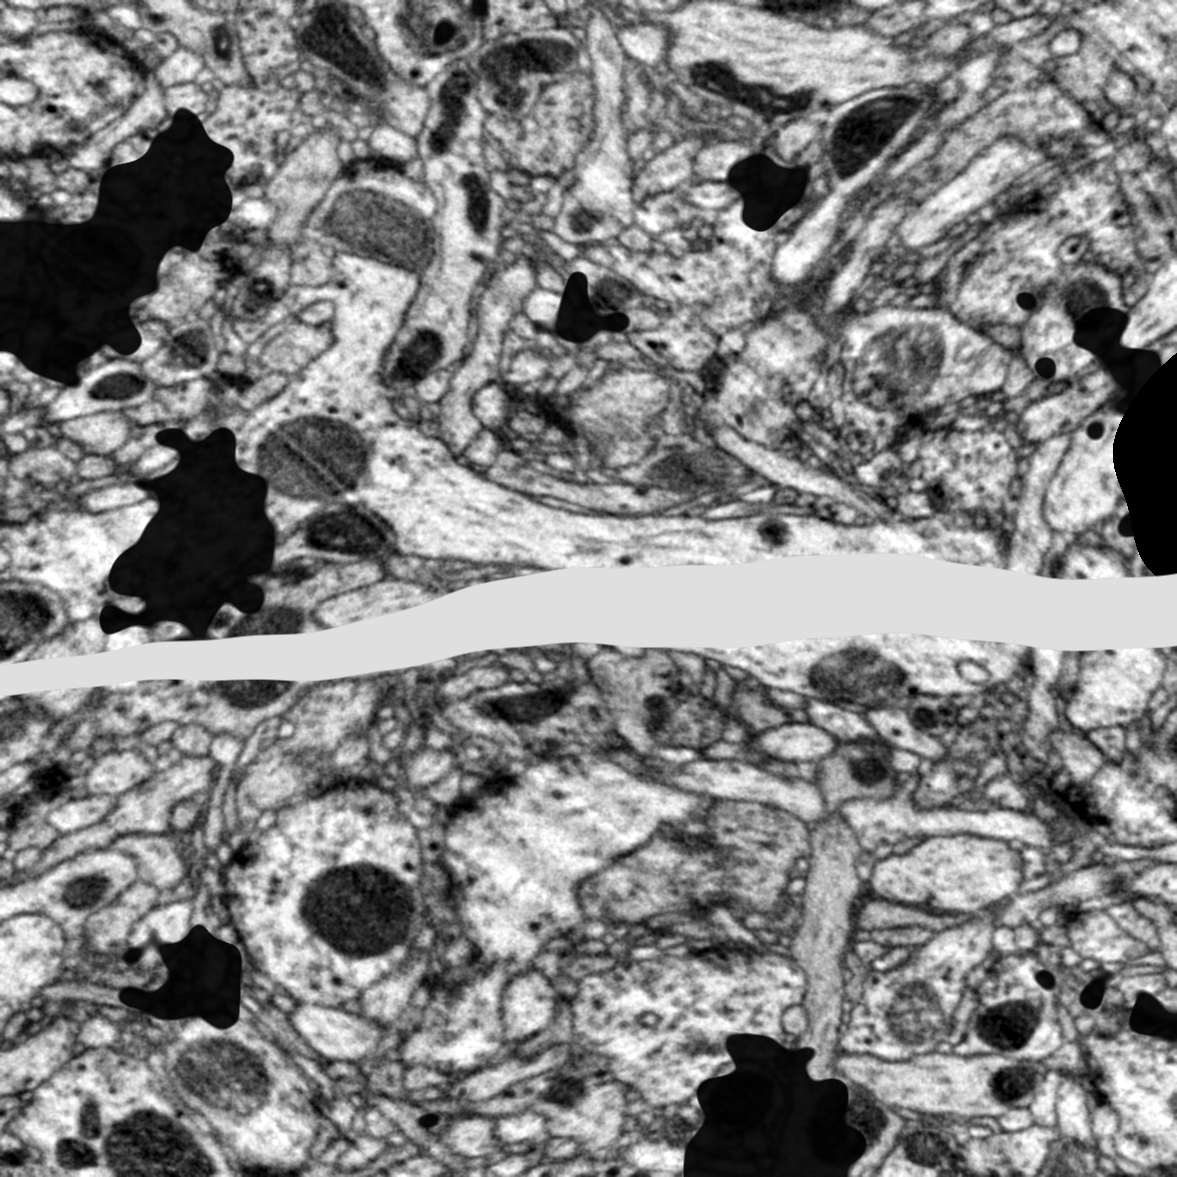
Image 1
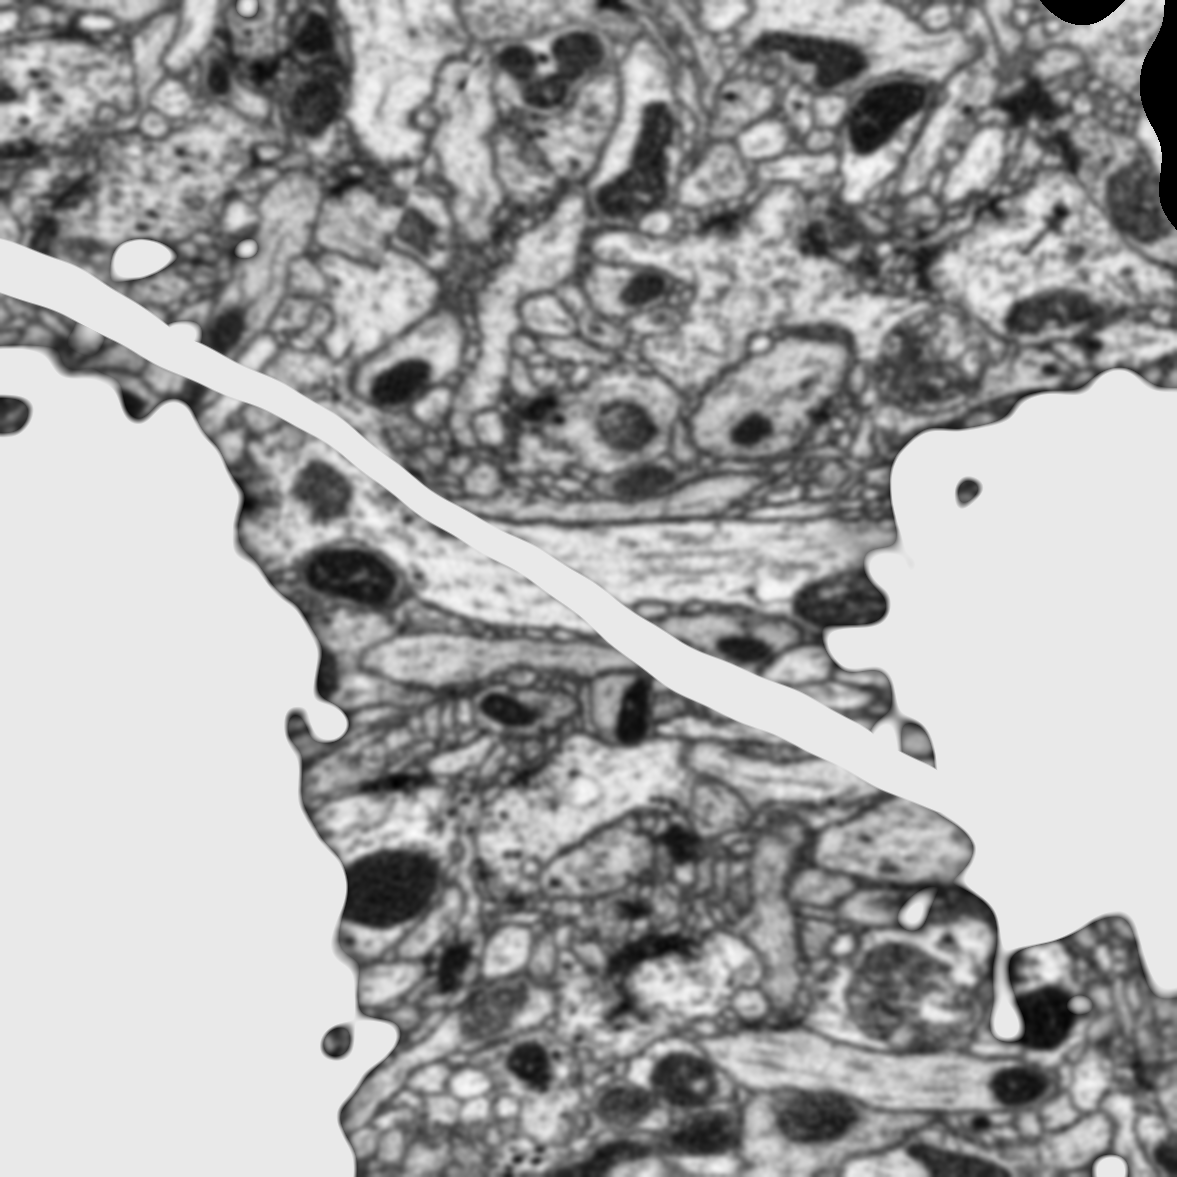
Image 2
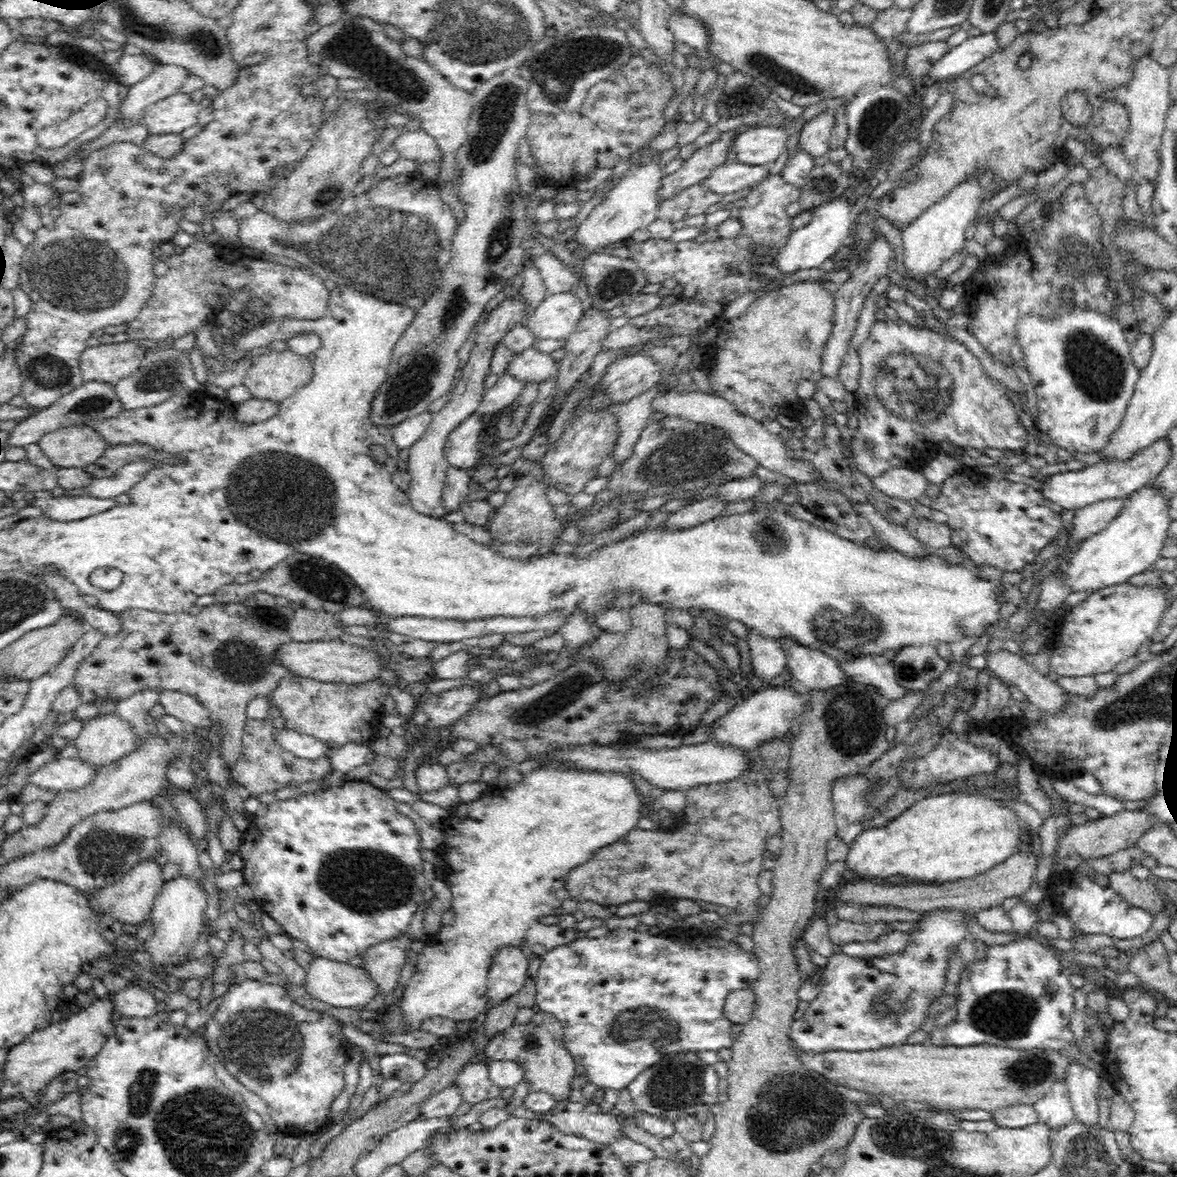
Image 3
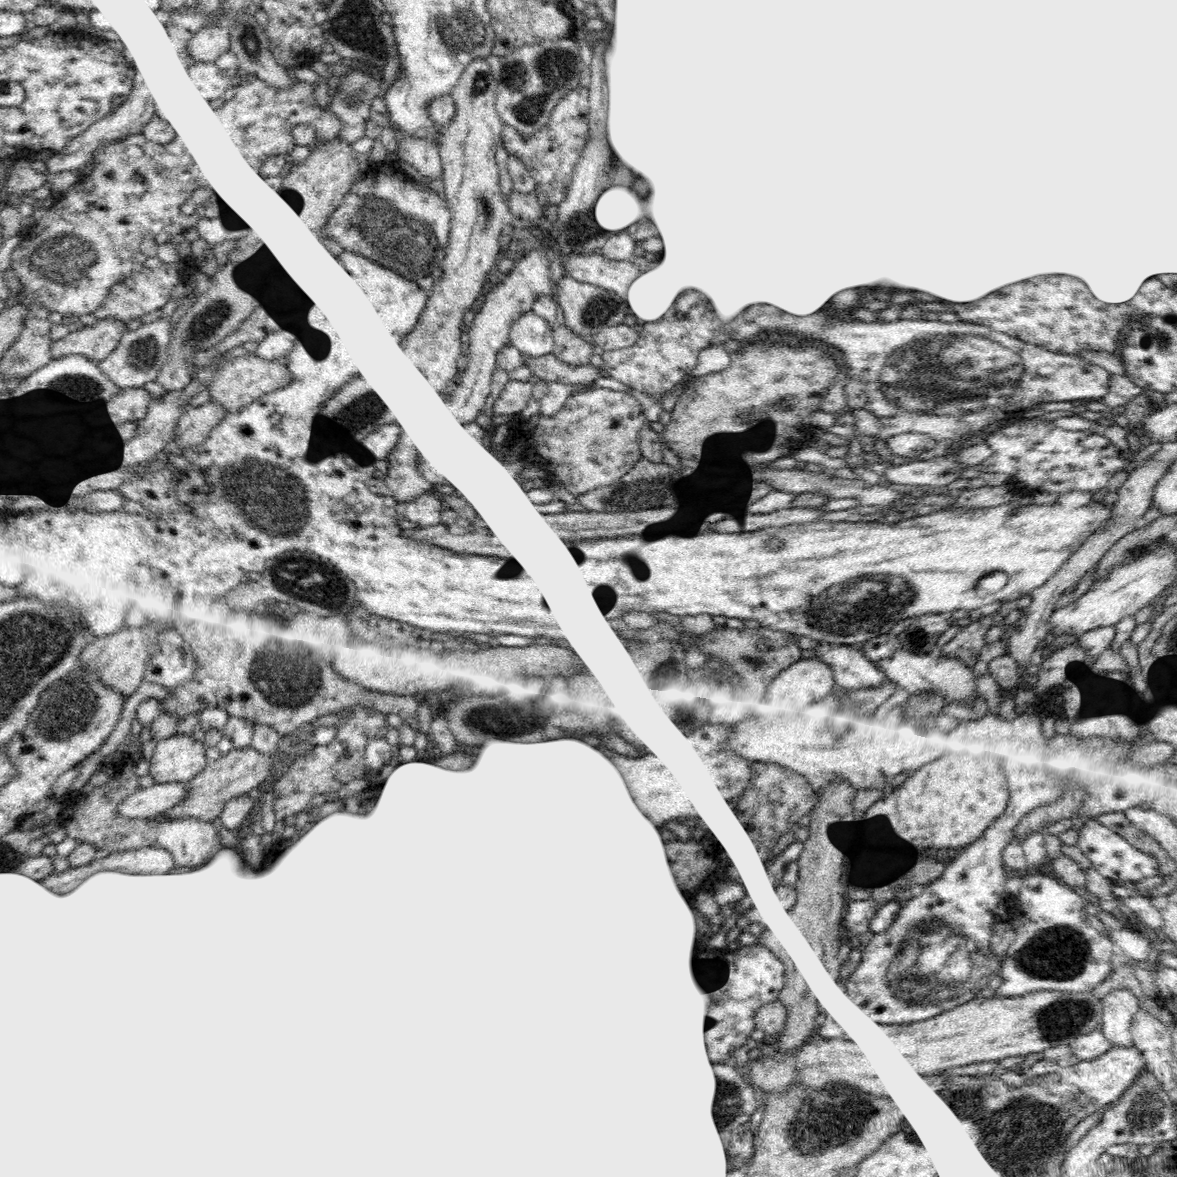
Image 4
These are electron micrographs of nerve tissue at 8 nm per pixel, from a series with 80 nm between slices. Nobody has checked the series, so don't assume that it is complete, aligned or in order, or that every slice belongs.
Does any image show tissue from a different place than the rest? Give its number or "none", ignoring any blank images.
none

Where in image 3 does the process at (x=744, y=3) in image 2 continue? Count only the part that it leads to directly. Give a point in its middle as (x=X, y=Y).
(x=686, y=30)

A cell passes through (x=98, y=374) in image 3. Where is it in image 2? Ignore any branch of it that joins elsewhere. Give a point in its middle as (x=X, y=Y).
(x=128, y=357)

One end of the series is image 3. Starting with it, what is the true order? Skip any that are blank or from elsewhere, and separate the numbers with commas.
3, 1, 4, 2

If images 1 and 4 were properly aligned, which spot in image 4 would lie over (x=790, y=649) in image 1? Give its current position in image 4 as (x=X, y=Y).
(x=792, y=587)

